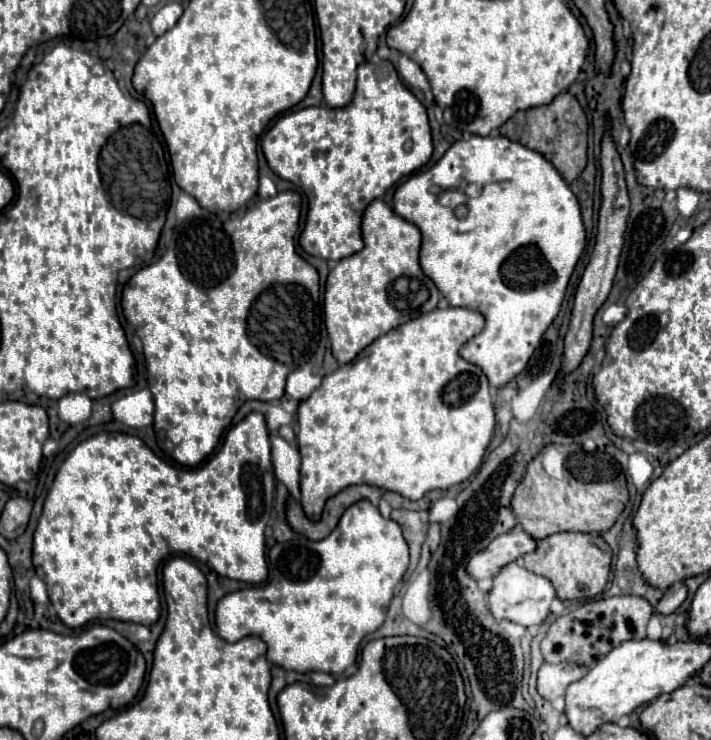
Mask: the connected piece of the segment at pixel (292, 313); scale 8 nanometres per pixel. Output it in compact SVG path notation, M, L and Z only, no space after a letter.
M280 192L274 198L258 200L254 208L250 208L242 218L226 220L226 222L214 222L214 214L206 214L202 218L192 218L184 226L180 224L176 228L174 238L174 250L168 248L168 252L154 264L138 270L122 292L122 308L128 318L128 322L138 330L138 336L144 344L144 356L148 362L148 388L154 396L156 404L156 416L154 416L154 430L162 432L172 442L172 456L182 466L198 466L204 462L214 448L218 446L226 426L232 422L234 414L246 400L262 400L272 402L280 400L284 396L284 380L288 374L300 366L304 366L312 354L318 350L320 342L320 276L318 270L308 264L294 248L294 236L298 232L298 220L300 220L300 194L298 192Z

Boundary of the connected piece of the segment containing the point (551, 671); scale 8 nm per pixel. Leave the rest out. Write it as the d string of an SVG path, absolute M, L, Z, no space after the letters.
M544 662L538 670L538 692L546 700L556 700L558 696L564 696L568 684L580 680L586 674L584 666L578 666L576 662L560 662L550 664Z

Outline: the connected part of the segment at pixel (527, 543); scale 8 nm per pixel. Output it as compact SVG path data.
M514 530L498 536L490 542L484 552L478 552L468 562L468 574L476 580L494 578L506 564L516 562L524 554L530 554L538 548L538 540L524 530Z

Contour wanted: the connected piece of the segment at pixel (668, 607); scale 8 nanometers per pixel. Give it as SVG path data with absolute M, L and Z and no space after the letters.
M684 580L676 582L674 586L670 586L664 592L664 596L656 604L654 612L658 612L658 614L672 614L672 612L676 612L680 608L680 604L686 600L686 596L688 596L688 586L684 584Z

